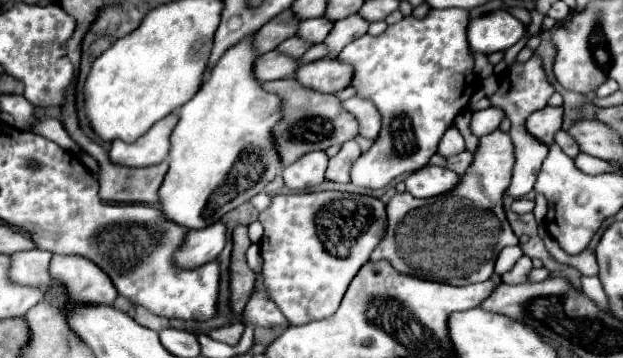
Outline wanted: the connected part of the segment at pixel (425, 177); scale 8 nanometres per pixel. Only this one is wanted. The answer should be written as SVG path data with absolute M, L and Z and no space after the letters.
M425 166L407 176L407 192L415 198L433 198L451 192L461 182L461 176L439 166Z

